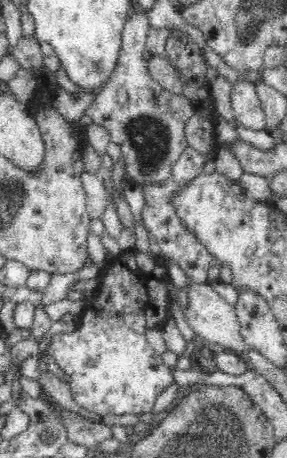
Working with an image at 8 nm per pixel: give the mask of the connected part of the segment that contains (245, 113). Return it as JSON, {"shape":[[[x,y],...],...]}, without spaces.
{"shape":[[[250,81],[230,82],[230,107],[237,125],[246,129],[266,127],[263,107],[257,92],[257,84]]]}

